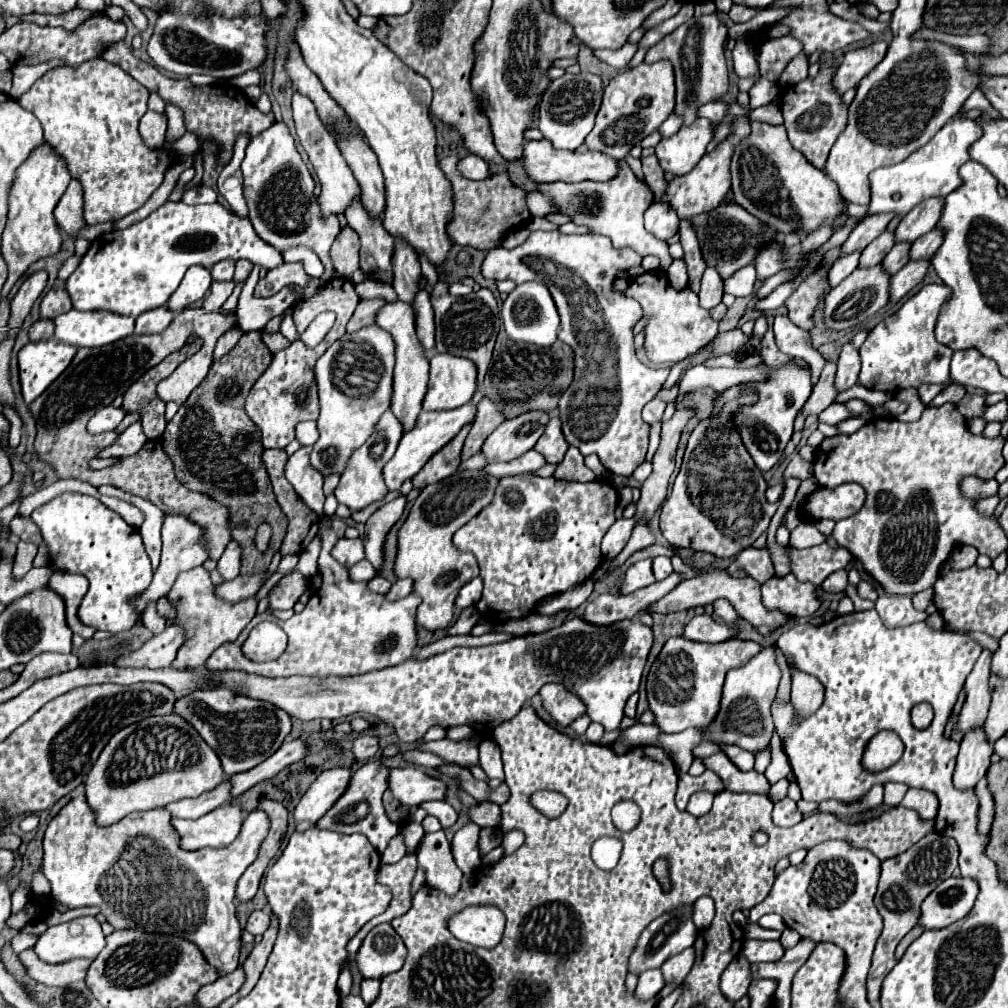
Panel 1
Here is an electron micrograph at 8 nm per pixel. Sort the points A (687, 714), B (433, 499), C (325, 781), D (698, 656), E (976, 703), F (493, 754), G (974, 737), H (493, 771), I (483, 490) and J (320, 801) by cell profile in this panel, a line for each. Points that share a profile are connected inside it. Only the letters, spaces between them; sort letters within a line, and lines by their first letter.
A D
B I
C J
E
F H
G

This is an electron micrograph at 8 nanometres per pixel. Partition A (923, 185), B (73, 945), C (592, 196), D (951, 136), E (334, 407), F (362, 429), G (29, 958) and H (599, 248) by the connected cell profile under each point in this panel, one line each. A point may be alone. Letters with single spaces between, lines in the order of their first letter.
A D
B
C
E F
G
H

